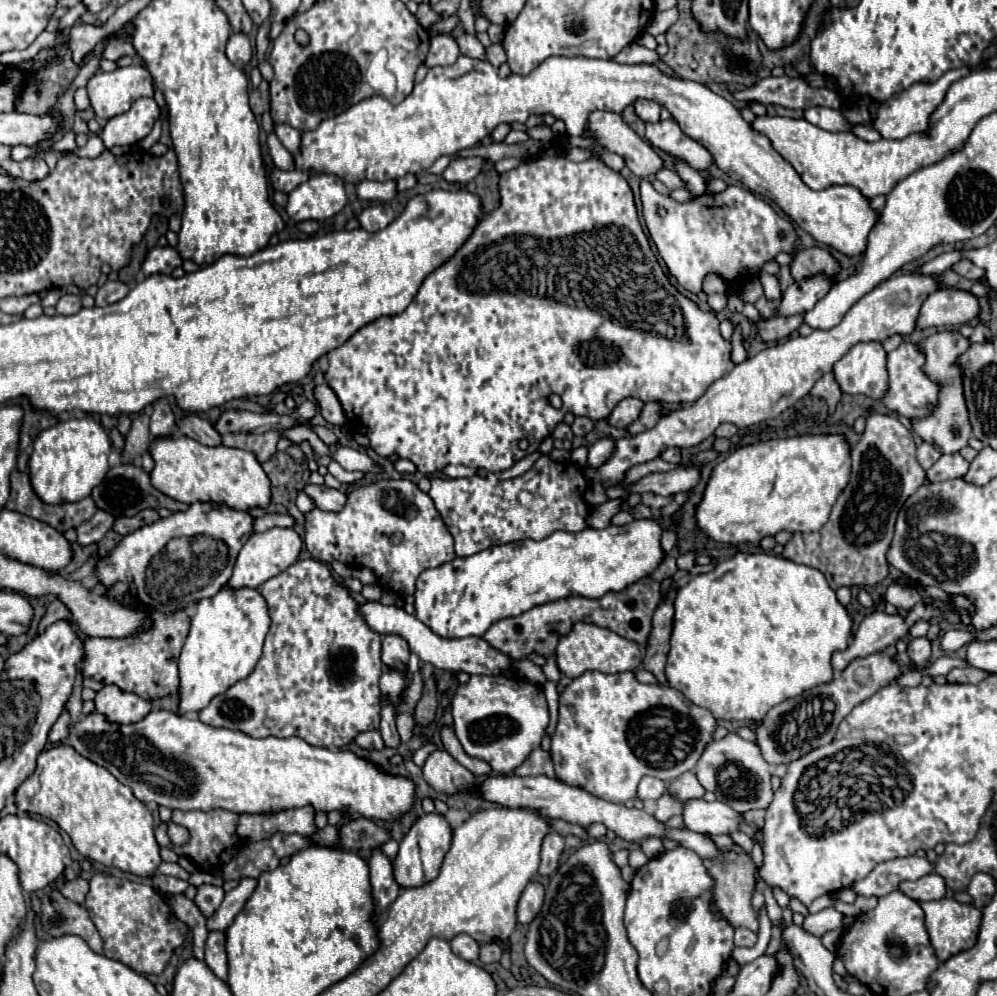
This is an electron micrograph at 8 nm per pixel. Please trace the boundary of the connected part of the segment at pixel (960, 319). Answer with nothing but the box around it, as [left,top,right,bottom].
[920,290,980,328]

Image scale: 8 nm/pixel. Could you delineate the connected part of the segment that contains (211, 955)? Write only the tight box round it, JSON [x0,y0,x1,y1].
[204,932,228,980]

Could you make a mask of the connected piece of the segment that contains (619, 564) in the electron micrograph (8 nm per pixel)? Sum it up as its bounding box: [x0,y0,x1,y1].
[416,520,664,638]

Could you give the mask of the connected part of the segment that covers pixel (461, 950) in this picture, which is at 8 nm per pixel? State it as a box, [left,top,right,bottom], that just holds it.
[450,934,480,962]

